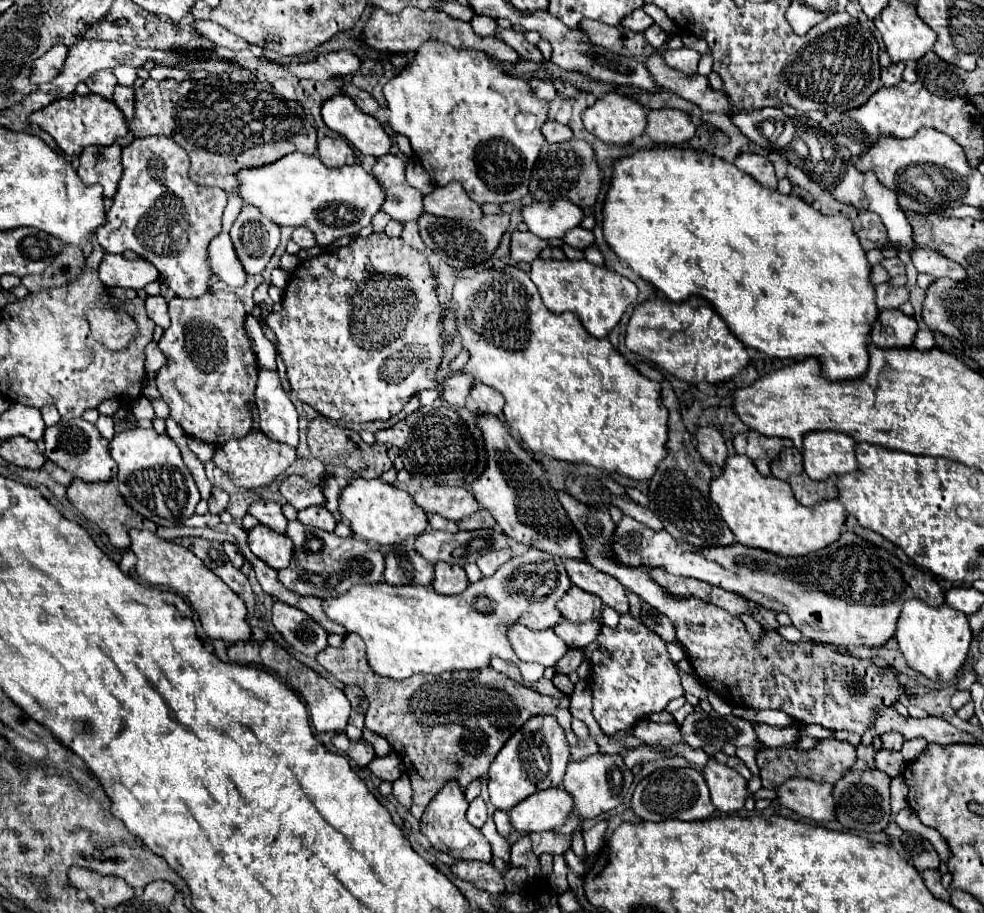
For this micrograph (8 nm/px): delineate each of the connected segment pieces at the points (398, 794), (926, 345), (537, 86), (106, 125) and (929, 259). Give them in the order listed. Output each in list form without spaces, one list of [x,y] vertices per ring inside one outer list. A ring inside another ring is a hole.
[[[403,774],[397,782],[393,782],[393,796],[405,808],[409,808],[409,804],[411,804],[411,784],[409,784],[409,776],[407,774]]]
[[[929,328],[919,330],[919,332],[917,332],[917,338],[915,338],[915,348],[927,352],[927,350],[933,350],[933,346],[935,346],[935,336],[933,336],[933,332],[931,332]]]
[[[533,78],[533,80],[529,82],[529,86],[531,86],[533,94],[537,94],[541,100],[551,102],[551,100],[557,96],[557,90],[555,90],[555,86],[553,86],[551,82],[545,82],[545,80],[537,80],[537,78]]]
[[[73,94],[69,98],[55,100],[49,106],[33,112],[29,116],[29,120],[31,120],[31,124],[49,132],[67,156],[79,156],[91,144],[111,146],[119,136],[127,134],[127,122],[125,122],[121,110],[113,102],[109,102],[97,94],[89,94],[89,96]]]
[[[915,246],[911,252],[911,258],[913,258],[913,264],[919,272],[931,274],[933,278],[943,278],[943,276],[953,278],[953,280],[965,280],[967,278],[965,270],[959,264],[937,254],[935,250],[925,250],[921,246]]]

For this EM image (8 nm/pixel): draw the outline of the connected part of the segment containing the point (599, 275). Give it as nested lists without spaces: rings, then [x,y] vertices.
[[[533,260],[533,282],[541,294],[543,304],[551,312],[573,312],[579,316],[585,330],[595,338],[605,338],[621,320],[627,306],[637,298],[637,286],[607,270],[605,266],[587,260]]]

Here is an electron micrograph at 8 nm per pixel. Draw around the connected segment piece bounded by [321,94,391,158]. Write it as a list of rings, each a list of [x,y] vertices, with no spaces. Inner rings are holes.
[[[337,94],[323,104],[323,120],[337,134],[345,136],[351,146],[355,146],[361,154],[369,156],[385,156],[391,150],[391,136],[383,130],[379,120],[361,112],[357,104],[345,96]]]

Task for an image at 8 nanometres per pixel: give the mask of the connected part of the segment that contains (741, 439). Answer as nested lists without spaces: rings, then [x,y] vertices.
[[[749,430],[749,432],[737,434],[733,444],[735,444],[737,454],[745,454],[745,456],[749,456],[753,460],[759,474],[763,474],[763,476],[771,474],[769,462],[776,459],[775,456],[779,454],[777,452],[777,438],[771,438],[771,436]]]

